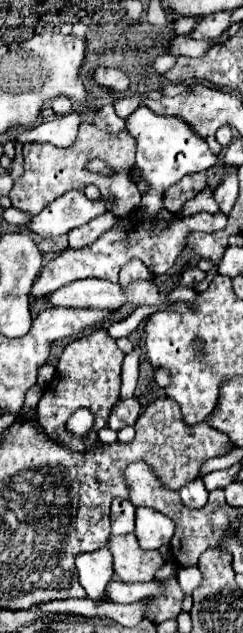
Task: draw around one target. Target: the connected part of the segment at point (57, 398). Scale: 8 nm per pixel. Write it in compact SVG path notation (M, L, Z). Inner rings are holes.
M95 330L89 336L83 336L75 342L71 342L57 364L57 374L53 384L43 390L41 400L37 402L37 416L39 416L39 424L45 428L47 434L57 436L57 444L67 446L71 450L89 450L97 444L97 430L107 426L107 418L111 408L115 406L115 402L119 400L119 388L121 388L121 364L123 364L125 354L117 348L115 340L107 336L105 330ZM77 408L87 408L93 412L95 422L93 422L93 430L91 434L87 434L85 438L73 436L71 432L67 432L65 424L69 420L69 416L77 410Z

